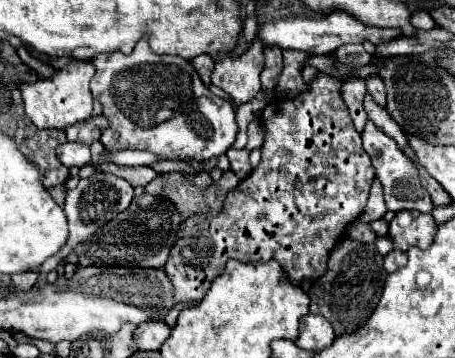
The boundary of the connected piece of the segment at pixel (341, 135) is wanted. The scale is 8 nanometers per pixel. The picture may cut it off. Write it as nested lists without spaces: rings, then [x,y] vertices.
[[[320,73],[312,81],[312,91],[302,93],[296,99],[274,99],[268,104],[264,111],[268,123],[264,123],[266,137],[260,165],[226,195],[224,207],[216,217],[198,223],[198,215],[192,215],[176,233],[170,257],[164,265],[172,283],[174,303],[204,297],[210,283],[222,275],[228,259],[238,259],[242,263],[276,259],[294,285],[300,285],[302,279],[316,281],[322,277],[328,255],[340,235],[364,211],[374,181],[374,167],[362,147],[362,135],[354,129],[350,113],[342,101],[340,85],[340,79]]]

